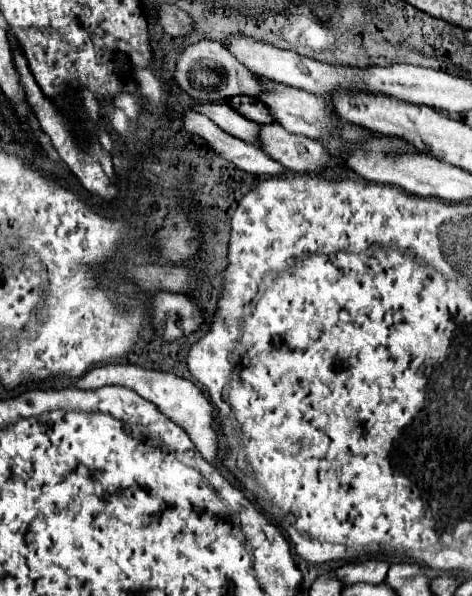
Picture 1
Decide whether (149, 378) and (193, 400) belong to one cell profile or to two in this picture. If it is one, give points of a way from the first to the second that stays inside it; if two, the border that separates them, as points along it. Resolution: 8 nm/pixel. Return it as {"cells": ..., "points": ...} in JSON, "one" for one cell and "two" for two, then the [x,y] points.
{"cells":"one","points":[[175,391]]}

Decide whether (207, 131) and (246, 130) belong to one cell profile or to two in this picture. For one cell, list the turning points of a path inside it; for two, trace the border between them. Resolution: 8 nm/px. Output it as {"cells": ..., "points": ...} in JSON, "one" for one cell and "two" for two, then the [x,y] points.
{"cells":"two","points":[[191,110],[209,118],[223,132],[236,136],[249,144],[260,145]]}

